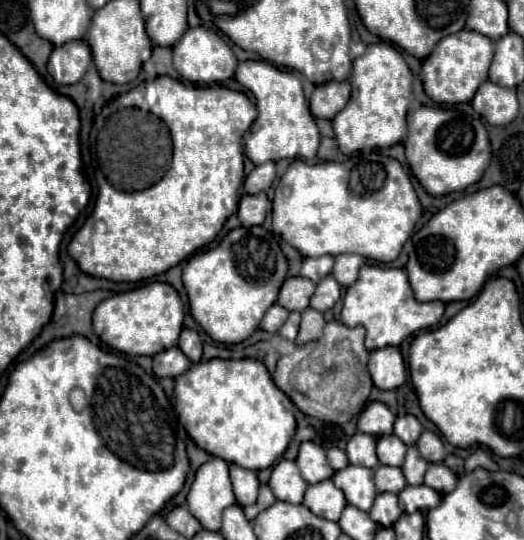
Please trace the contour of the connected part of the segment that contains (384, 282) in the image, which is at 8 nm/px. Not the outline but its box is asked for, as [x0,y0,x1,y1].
[341,266,445,348]

